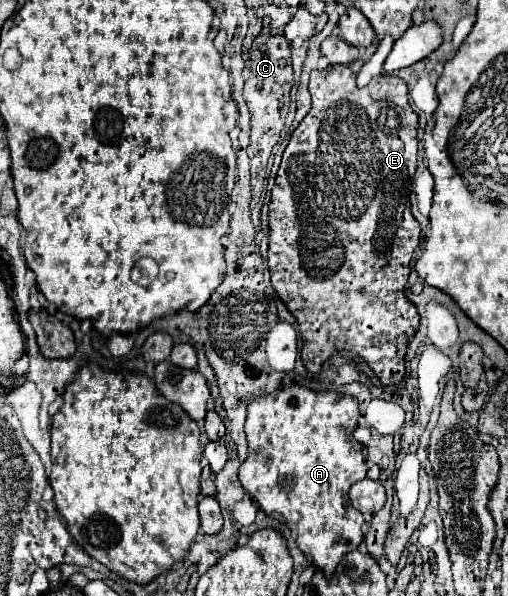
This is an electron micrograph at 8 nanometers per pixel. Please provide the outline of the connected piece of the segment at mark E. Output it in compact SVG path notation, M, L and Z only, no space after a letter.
M331 66L321 72L313 72L309 80L309 92L313 98L309 114L301 120L301 124L293 130L291 140L283 152L283 160L275 178L273 188L273 200L269 204L269 268L271 268L271 284L277 290L279 298L287 304L291 314L299 322L301 338L303 338L303 350L301 360L307 366L311 374L317 374L323 366L323 362L337 350L349 350L359 354L379 376L383 384L399 384L405 376L405 350L413 334L419 326L419 314L413 302L405 296L405 284L409 276L409 262L413 258L415 248L419 246L419 222L417 220L405 220L401 222L401 214L409 202L411 194L411 178L415 174L417 166L417 114L411 110L407 102L407 84L391 74L379 74L375 76L365 88L357 88L355 84L355 72L349 66Z

